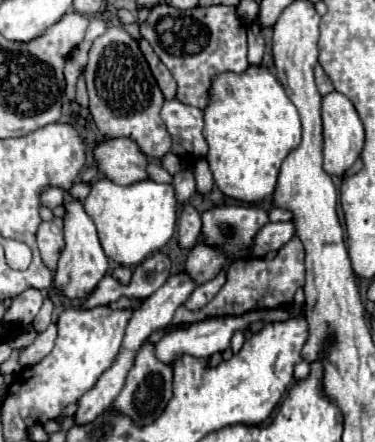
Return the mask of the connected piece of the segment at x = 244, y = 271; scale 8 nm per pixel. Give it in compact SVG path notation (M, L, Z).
M292 237L274 259L238 259L226 271L226 283L216 293L216 297L198 311L188 311L180 307L174 315L172 325L190 325L208 317L224 317L224 315L242 315L252 309L274 309L290 303L298 287L304 285L304 245L298 237Z

